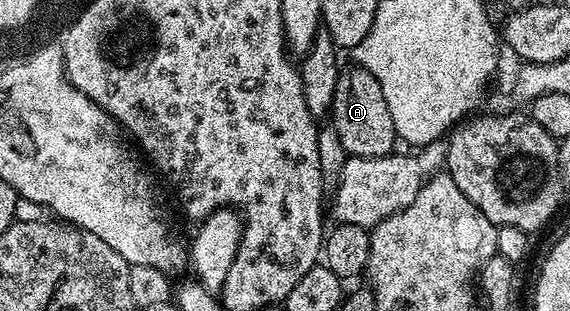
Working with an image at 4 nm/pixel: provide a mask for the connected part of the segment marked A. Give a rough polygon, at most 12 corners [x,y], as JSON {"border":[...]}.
{"border":[[345,67],[330,126],[349,156],[393,155],[398,137],[374,74]]}

